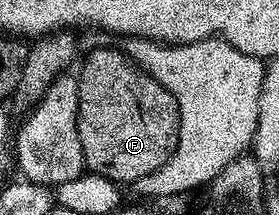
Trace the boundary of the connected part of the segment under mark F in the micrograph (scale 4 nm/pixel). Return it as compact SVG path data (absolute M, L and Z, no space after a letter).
M122 47L95 48L87 57L85 56L82 57L82 60L84 59L83 69L77 72L77 79L79 81L79 137L83 146L86 167L97 172L106 173L116 182L124 182L123 180L133 182L138 176L153 174L153 170L165 166L172 154L177 150L177 142L179 141L179 107L173 98L173 94L160 80L151 76L141 65L136 64Z

